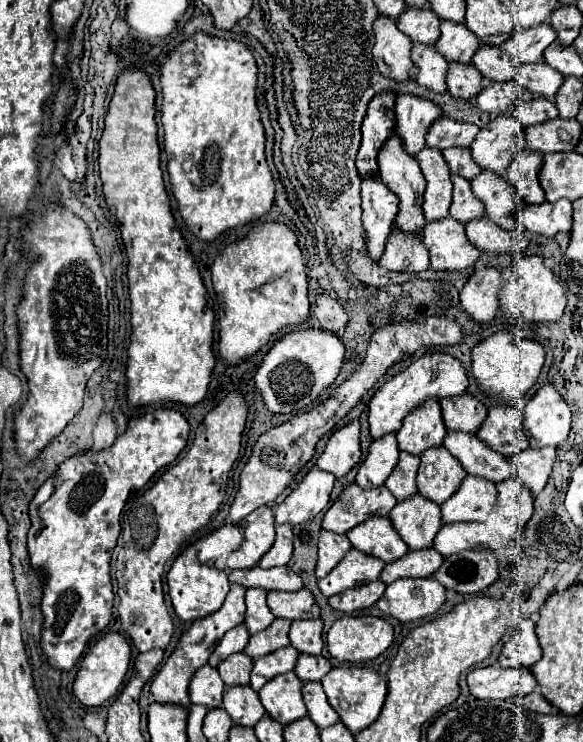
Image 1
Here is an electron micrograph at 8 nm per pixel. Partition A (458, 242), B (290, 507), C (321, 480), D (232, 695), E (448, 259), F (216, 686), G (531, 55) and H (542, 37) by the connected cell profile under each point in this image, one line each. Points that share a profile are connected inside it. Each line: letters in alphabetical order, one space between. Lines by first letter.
A E
B C
D
F
G H

